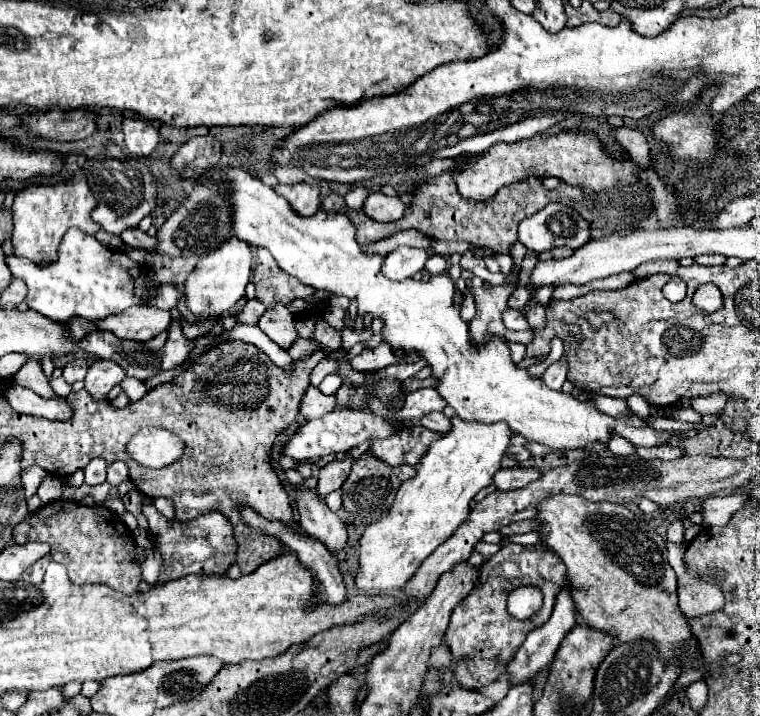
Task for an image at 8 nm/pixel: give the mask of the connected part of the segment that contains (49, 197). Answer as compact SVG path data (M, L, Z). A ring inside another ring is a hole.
M75 176L67 184L55 186L29 186L27 190L19 192L13 202L13 254L29 258L39 266L47 266L55 262L57 248L63 234L69 228L79 228L87 234L95 234L101 226L91 220L91 210L97 206L95 196L85 178Z

